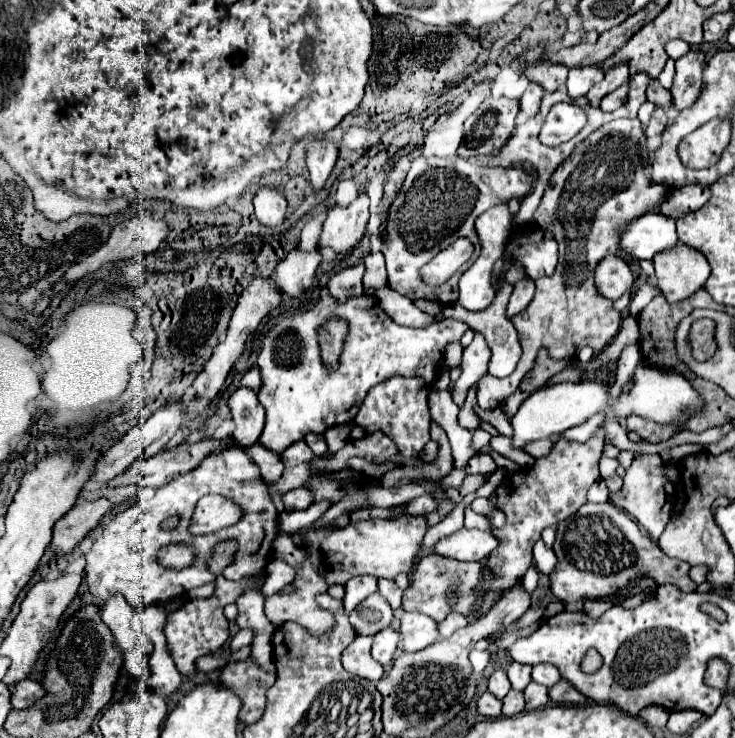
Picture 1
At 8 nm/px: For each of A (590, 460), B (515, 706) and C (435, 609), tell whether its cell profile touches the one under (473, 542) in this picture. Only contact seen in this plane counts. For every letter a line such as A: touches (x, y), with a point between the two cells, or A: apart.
A: touches (496, 547)
B: apart
C: touches (457, 559)

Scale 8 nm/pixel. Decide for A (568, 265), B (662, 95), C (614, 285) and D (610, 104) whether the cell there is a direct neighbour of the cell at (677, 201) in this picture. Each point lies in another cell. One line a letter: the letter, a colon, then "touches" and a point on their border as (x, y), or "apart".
A: touches (662, 199)
B: apart
C: apart
D: apart

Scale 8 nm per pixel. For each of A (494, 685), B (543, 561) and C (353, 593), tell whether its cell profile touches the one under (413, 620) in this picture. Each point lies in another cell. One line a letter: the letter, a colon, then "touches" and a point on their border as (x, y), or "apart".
A: apart
B: apart
C: apart

